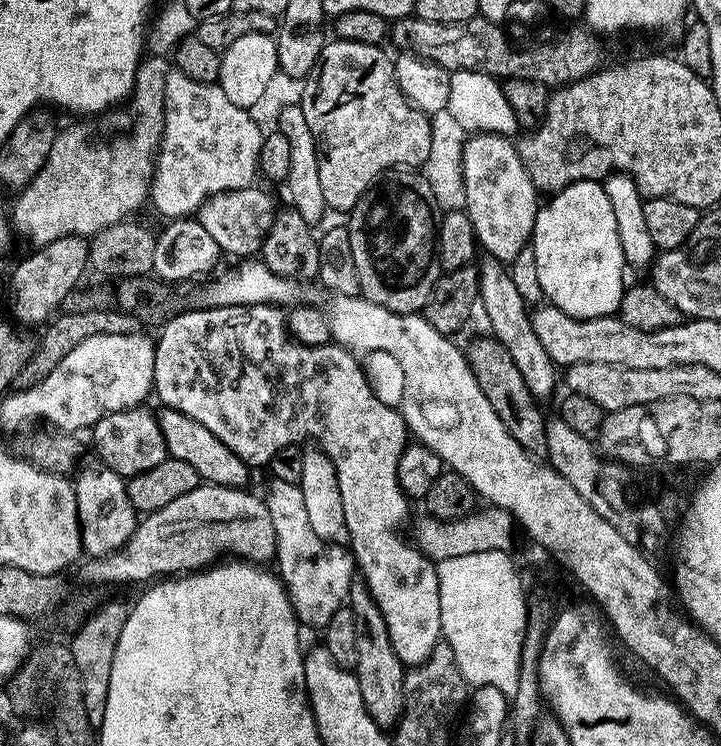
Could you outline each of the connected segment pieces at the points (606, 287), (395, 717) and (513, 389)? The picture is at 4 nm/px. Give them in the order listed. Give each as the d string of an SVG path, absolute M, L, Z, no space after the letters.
M579 180L549 200L552 201L536 213L530 241L545 301L575 320L615 317L626 289L626 265L614 206L610 206L603 183Z
M363 578L353 579L348 591L346 607L352 611L356 645L358 646L358 662L355 674L358 678L358 690L362 690L362 702L366 702L366 710L370 718L380 728L395 729L404 713L404 673L406 666L394 654L394 642L390 642L390 630L386 630L386 618L382 618L382 610L378 610L378 602L370 594L368 584Z
M489 338L489 340L474 341L469 348L466 348L466 355L478 386L482 386L482 394L490 398L490 406L494 406L498 418L502 418L506 430L514 434L516 441L526 451L533 454L543 453L547 446L547 434L544 429L546 416L540 413L541 405L533 396L530 386L526 386L518 366L514 366L514 358L510 358L510 350L506 350L506 346L502 346L499 340Z

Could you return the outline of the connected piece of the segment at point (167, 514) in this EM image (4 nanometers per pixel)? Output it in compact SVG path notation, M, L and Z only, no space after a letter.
M204 482L189 494L174 498L161 510L147 513L124 545L128 556L128 586L201 569L220 552L230 552L247 563L271 563L276 555L274 526L268 521L267 511L261 508L261 501L259 504L244 491Z

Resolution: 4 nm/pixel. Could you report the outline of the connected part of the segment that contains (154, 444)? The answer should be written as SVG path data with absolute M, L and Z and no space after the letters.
M144 406L122 409L119 412L106 413L103 418L90 428L92 444L100 455L99 463L114 470L125 478L154 470L154 466L169 459L166 438L160 429L157 413L147 412Z

